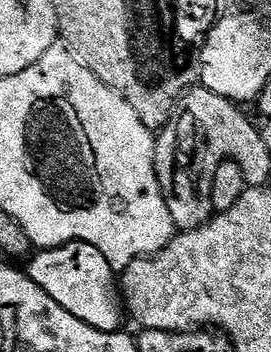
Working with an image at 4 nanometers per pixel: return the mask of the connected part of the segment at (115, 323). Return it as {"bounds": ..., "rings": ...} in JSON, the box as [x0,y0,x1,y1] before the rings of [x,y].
{"bounds":[26,240,126,332],"rings":[[[81,240],[64,244],[61,248],[45,248],[37,251],[27,261],[26,271],[31,278],[62,310],[74,314],[82,322],[94,326],[94,330],[119,332],[126,324],[126,309],[120,295],[117,269],[102,258],[102,250]]]}

